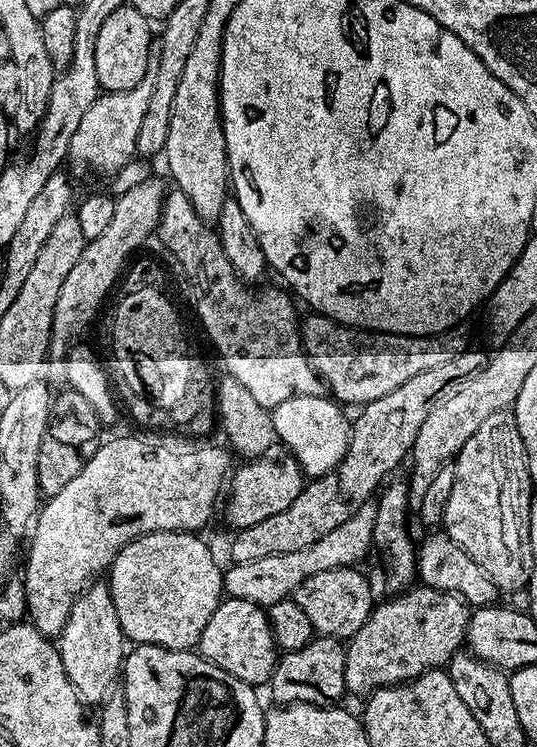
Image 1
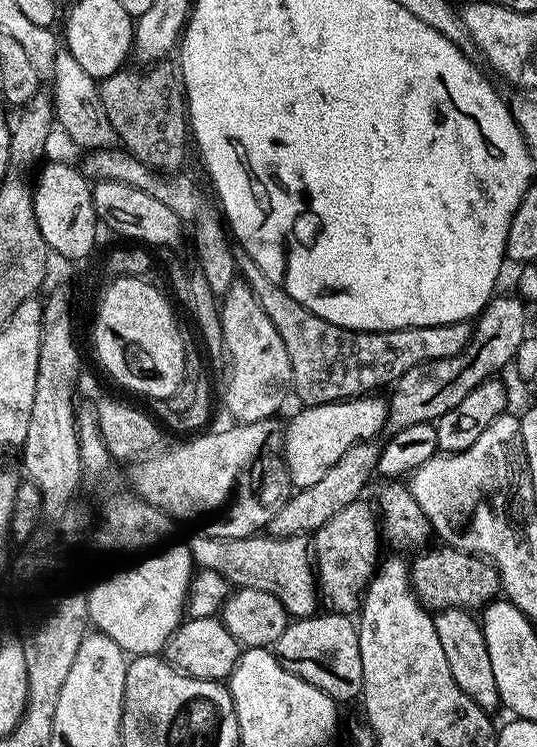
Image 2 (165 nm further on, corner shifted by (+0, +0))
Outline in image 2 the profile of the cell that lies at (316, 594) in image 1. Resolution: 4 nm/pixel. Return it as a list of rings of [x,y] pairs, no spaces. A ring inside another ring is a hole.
[[[257,534],[246,538],[218,538],[199,535],[187,541],[188,549],[192,551],[193,565],[197,569],[216,570],[228,580],[229,585],[236,588],[253,588],[275,594],[289,617],[303,618],[317,611],[318,585],[314,560],[306,551],[305,537]]]

